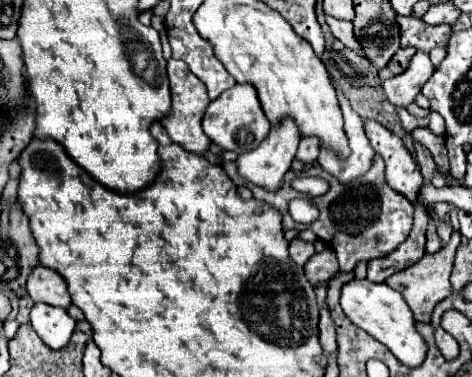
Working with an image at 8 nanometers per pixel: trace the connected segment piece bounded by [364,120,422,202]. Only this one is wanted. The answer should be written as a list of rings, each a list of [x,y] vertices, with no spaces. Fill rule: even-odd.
[[[364,120],[364,130],[374,152],[386,162],[386,182],[410,202],[418,200],[422,174],[404,142],[376,120]]]

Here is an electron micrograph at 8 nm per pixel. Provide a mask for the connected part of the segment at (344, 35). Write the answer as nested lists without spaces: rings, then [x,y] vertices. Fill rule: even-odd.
[[[326,16],[326,24],[330,26],[332,34],[334,34],[344,46],[360,52],[360,44],[356,42],[356,38],[354,38],[354,34],[352,34],[352,22],[350,22],[350,20],[338,20],[338,18],[334,18],[334,16]]]

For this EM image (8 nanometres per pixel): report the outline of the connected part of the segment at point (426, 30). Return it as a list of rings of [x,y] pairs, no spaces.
[[[398,16],[400,24],[400,38],[402,48],[414,46],[416,50],[432,50],[432,48],[446,48],[446,42],[452,36],[452,26],[440,24],[440,26],[428,26],[422,18],[414,16]]]

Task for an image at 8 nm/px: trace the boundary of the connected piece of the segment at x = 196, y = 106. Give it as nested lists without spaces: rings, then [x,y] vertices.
[[[170,58],[168,60],[168,78],[170,78],[170,94],[172,94],[172,108],[168,112],[168,116],[164,116],[162,120],[162,126],[166,128],[168,136],[180,144],[182,148],[186,148],[188,152],[196,152],[196,154],[202,154],[210,140],[208,136],[204,134],[202,130],[202,116],[204,116],[204,110],[206,106],[210,104],[208,100],[208,94],[206,94],[206,88],[204,88],[204,82],[194,76],[190,72],[190,68],[182,62],[182,60],[176,60],[176,58]]]

